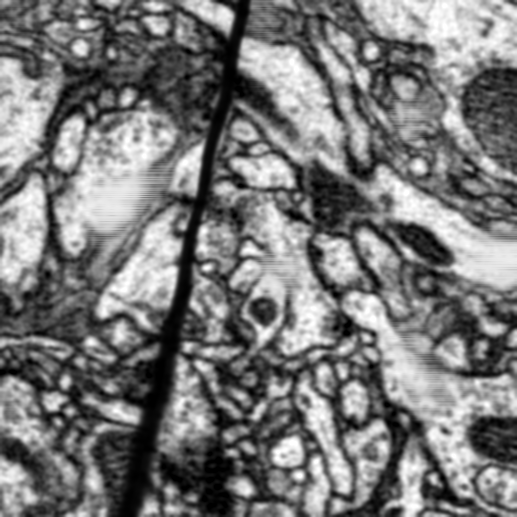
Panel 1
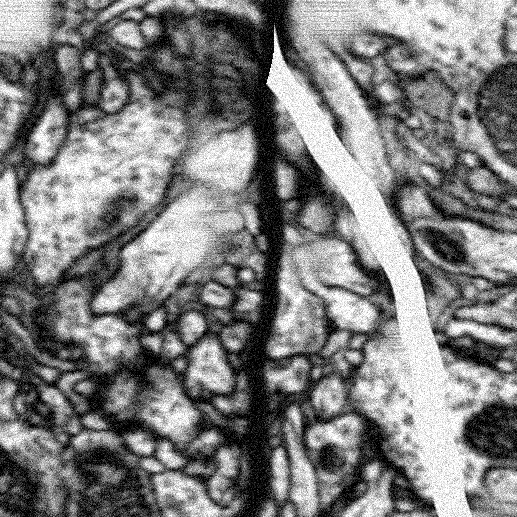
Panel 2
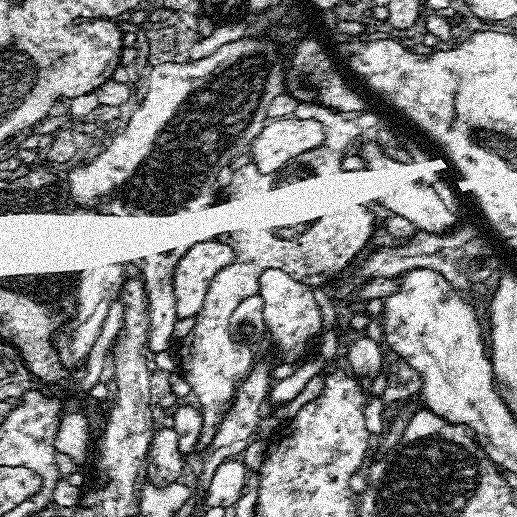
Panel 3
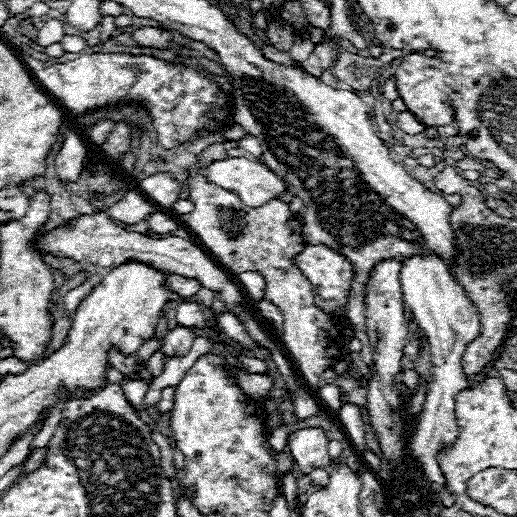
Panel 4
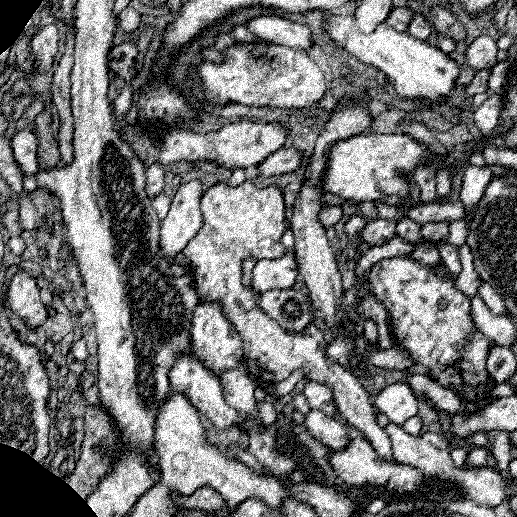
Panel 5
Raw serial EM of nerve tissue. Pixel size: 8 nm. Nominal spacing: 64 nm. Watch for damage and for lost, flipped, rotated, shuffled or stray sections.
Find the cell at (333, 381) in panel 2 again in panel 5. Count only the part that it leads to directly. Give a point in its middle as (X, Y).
(329, 431)

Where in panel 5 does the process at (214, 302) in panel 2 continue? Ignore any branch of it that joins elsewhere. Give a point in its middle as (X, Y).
(332, 214)

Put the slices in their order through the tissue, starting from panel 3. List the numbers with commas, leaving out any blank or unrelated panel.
3, 4, 5, 1, 2

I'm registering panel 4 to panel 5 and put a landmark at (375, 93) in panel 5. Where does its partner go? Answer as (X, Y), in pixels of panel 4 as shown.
(66, 255)

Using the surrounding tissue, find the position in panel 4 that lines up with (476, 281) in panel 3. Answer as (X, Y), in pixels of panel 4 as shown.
(73, 287)

